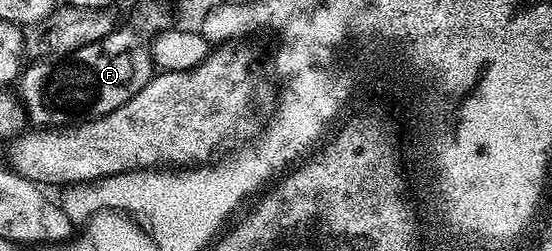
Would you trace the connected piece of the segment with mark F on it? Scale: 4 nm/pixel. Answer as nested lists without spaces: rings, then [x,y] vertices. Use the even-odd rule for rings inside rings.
[[[116,29],[108,33],[101,41],[74,51],[66,59],[32,62],[22,72],[17,83],[17,91],[22,98],[23,107],[27,110],[28,120],[36,128],[67,129],[77,123],[88,123],[91,119],[105,117],[113,113],[113,109],[121,109],[121,105],[125,105],[129,97],[145,89],[145,85],[151,78],[153,78],[153,62],[148,44],[143,44],[131,31]]]

